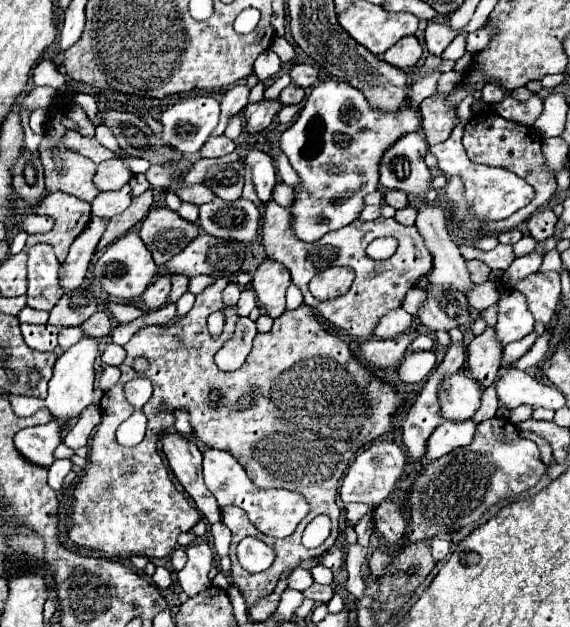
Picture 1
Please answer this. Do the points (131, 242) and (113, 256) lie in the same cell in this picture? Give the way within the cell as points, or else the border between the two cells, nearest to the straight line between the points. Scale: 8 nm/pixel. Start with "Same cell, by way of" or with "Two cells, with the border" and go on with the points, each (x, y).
Same cell, by way of (122, 251)

